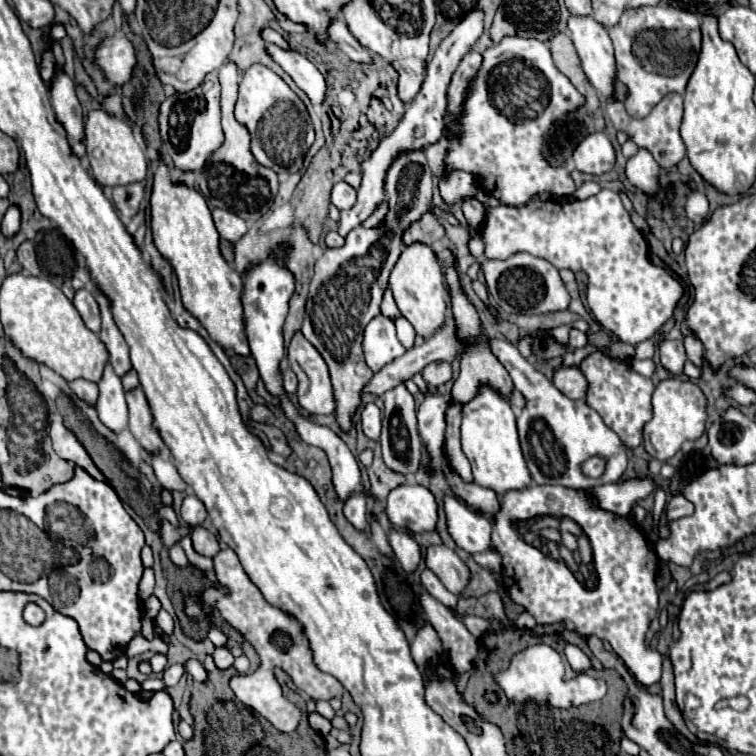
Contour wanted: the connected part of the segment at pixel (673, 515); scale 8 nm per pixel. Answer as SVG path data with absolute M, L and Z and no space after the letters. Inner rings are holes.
M673 495L665 513L667 513L667 521L675 521L679 517L693 513L693 505L689 505L689 501L683 495Z

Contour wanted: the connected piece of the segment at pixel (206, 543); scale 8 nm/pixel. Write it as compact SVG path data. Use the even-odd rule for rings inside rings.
M195 527L193 533L191 533L191 539L193 539L193 549L199 555L215 557L219 553L219 541L217 541L217 537L211 531L207 531L205 527Z

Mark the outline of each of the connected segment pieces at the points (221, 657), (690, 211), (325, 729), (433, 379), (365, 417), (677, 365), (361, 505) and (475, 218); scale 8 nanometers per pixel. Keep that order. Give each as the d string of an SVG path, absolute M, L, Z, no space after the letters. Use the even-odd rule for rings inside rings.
M217 647L215 653L213 653L213 659L215 659L215 665L219 669L227 669L227 667L233 665L233 655L229 653L227 647Z
M691 189L687 193L687 199L685 199L685 205L683 205L683 213L685 217L689 217L695 225L701 225L709 213L709 201L705 197L705 193L701 191L695 191Z
M311 713L311 715L309 715L309 723L311 723L311 727L313 727L317 733L321 733L321 735L327 735L327 733L331 731L331 723L329 723L325 717L321 717L319 713Z
M435 361L435 363L429 363L423 371L421 371L423 379L431 385L443 385L451 379L453 371L451 371L451 365L447 361Z
M367 403L361 407L361 427L363 427L363 433L369 437L369 439L379 439L379 433L381 433L381 411L375 403Z
M671 339L661 341L661 345L659 345L659 359L661 359L661 365L669 373L683 375L683 365L687 361L683 341L671 341Z
M353 493L347 501L345 501L345 517L359 529L363 531L367 527L367 501L365 501L365 493Z
M467 197L463 203L461 203L461 209L465 213L465 219L467 219L467 227L469 227L469 235L471 237L477 237L479 235L479 225L483 221L483 215L485 215L485 205L473 197Z

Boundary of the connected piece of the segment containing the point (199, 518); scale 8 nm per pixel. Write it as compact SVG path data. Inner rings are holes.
M189 493L181 505L181 519L185 523L189 523L191 527L195 527L195 525L201 525L205 521L205 517L207 517L207 509L205 509L203 501Z

